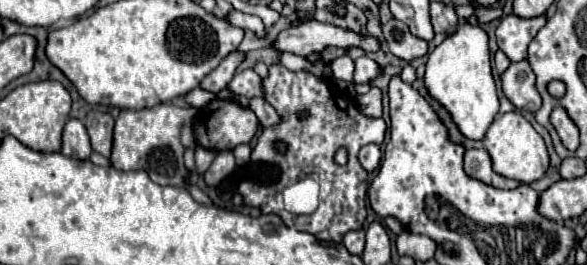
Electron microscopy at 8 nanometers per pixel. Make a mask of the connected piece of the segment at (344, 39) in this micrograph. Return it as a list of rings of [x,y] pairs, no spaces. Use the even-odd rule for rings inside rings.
[[[314,18],[302,22],[298,28],[288,28],[280,32],[276,48],[282,52],[294,52],[300,56],[310,56],[322,52],[328,46],[338,48],[362,48],[364,52],[380,50],[380,40],[364,32],[352,32],[334,24],[324,24]]]

